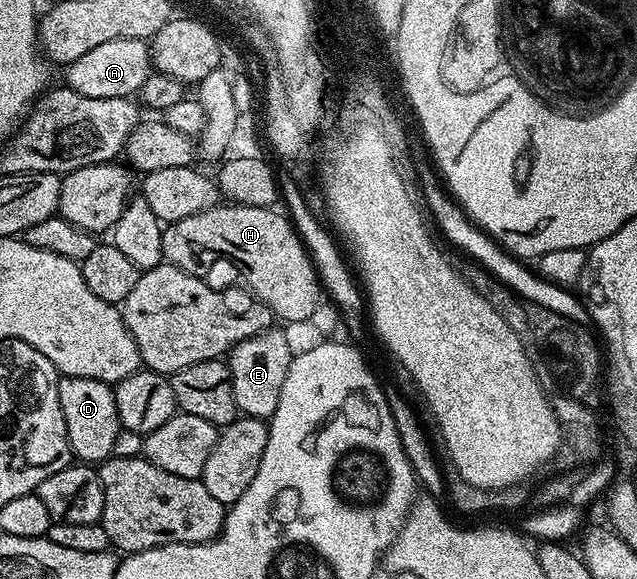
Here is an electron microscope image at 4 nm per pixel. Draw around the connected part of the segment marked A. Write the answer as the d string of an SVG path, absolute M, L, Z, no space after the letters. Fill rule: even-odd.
M119 38L106 40L98 48L90 48L86 56L67 63L68 78L66 85L82 96L95 98L132 98L139 95L146 76L153 73L152 51L143 38Z

